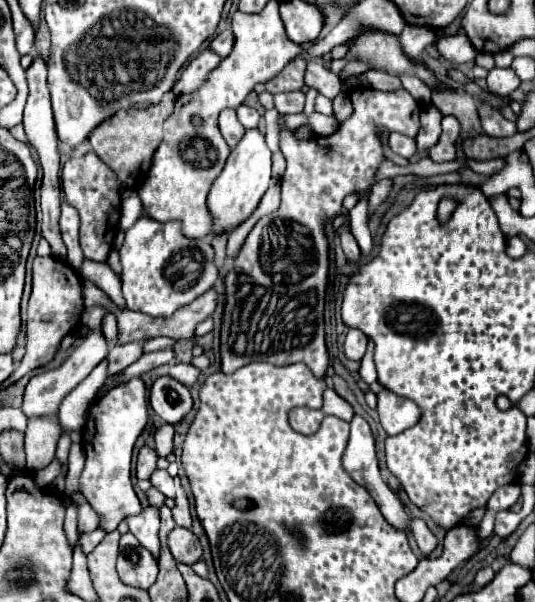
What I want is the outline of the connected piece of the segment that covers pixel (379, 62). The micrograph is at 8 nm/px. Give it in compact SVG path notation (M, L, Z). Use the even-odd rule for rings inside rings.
M375 29L361 31L361 35L349 45L347 57L339 59L339 61L333 59L329 63L329 69L339 73L349 57L361 57L363 61L367 61L375 69L381 69L381 71L387 71L393 75L409 73L409 75L419 77L427 85L441 85L423 65L413 63L405 57L405 53L399 47L399 39L395 35L383 33L383 31L375 31Z

